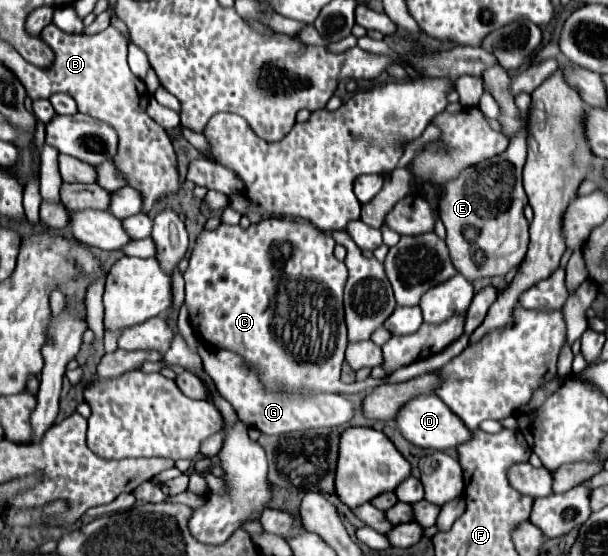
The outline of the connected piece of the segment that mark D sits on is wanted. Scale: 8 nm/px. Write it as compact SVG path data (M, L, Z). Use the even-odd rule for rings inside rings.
M436 394L414 396L400 410L402 412L398 412L398 416L396 416L396 426L398 426L400 434L414 446L446 450L446 448L456 448L458 444L464 444L472 436L472 432L466 426L462 426L462 420L458 420Z

